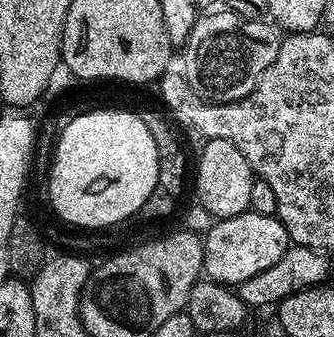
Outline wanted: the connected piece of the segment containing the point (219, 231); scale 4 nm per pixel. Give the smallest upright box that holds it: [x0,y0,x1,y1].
[202,212,289,288]

